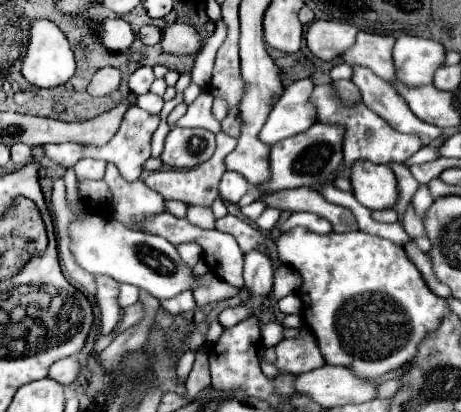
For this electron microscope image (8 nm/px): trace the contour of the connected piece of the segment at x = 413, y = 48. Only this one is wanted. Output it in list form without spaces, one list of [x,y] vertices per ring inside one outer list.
[[[403,34],[393,48],[397,78],[409,86],[431,84],[435,70],[445,66],[445,46],[437,40]]]

